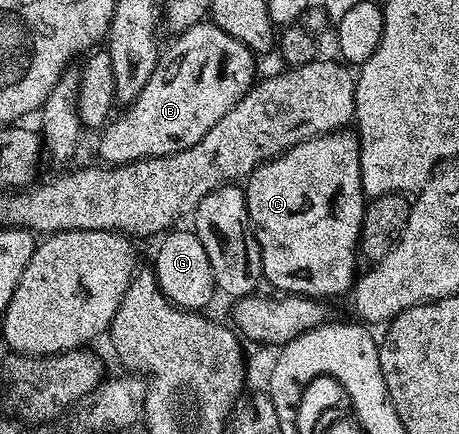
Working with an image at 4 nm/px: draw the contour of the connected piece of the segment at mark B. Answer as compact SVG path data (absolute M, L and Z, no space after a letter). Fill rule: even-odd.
M211 22L190 26L175 37L172 45L163 49L160 61L156 63L150 82L138 94L138 98L123 109L120 117L109 119L100 136L100 156L105 165L129 164L135 160L147 160L150 156L169 156L194 146L252 88L257 79L257 57L242 42Z

